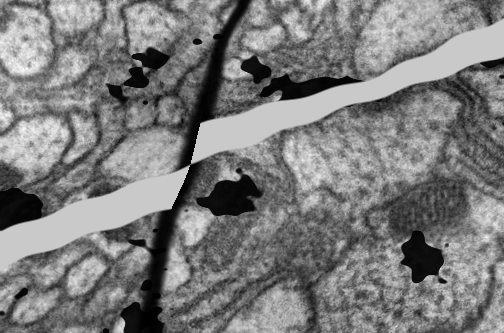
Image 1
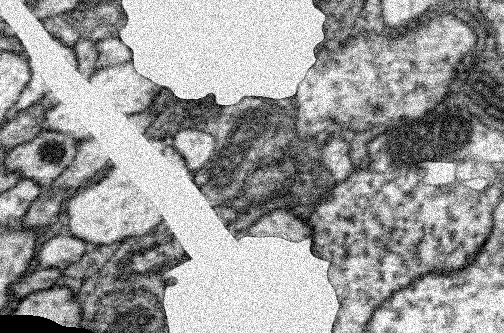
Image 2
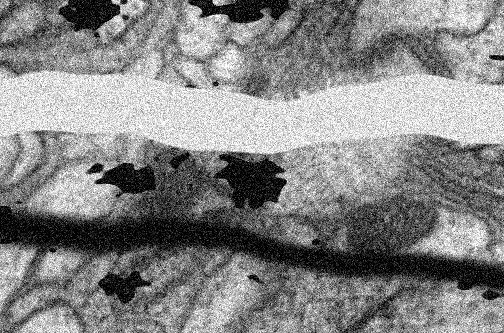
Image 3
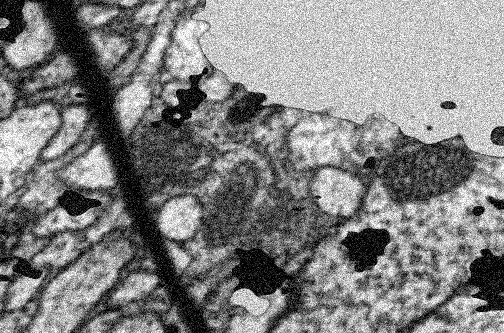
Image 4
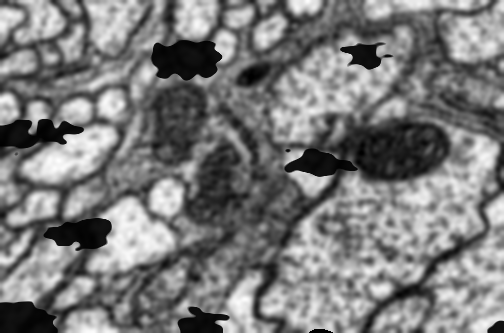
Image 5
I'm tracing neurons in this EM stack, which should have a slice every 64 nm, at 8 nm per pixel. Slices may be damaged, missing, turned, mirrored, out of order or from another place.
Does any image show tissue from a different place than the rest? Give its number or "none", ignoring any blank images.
none

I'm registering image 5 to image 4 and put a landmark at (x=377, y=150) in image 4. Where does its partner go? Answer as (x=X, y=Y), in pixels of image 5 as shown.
(x=357, y=130)

